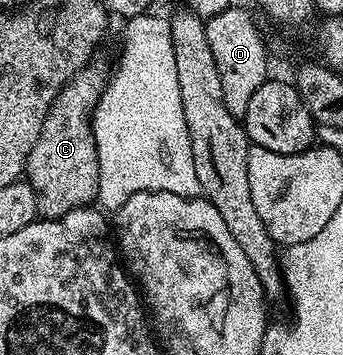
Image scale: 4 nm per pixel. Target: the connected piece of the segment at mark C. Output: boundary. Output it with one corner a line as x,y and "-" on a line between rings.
95,65
82,68
58,93
43,121
43,129
25,162
24,178
35,189
37,214
43,219
58,219
76,207
90,206
97,198
99,157
91,116
105,91
107,71

